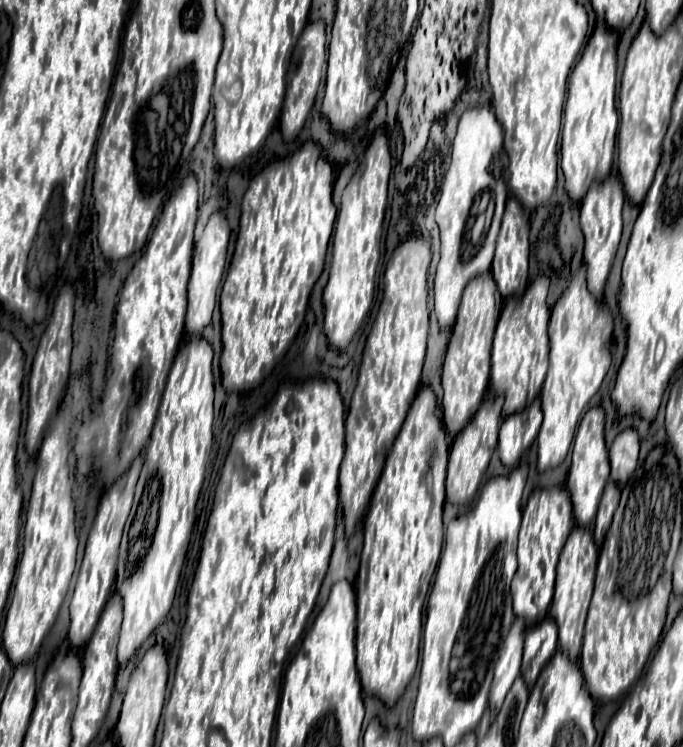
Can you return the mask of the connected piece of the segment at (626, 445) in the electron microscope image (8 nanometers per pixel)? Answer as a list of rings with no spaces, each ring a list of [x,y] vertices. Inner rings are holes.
[[[625,428],[619,432],[609,448],[611,460],[611,480],[623,484],[637,468],[639,460],[639,434],[635,428]]]

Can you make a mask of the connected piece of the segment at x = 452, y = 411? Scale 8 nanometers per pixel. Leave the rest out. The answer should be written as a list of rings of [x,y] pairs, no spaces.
[[[489,272],[475,276],[463,290],[461,306],[449,340],[447,356],[443,362],[443,420],[451,436],[459,434],[463,426],[471,420],[479,408],[483,396],[489,390],[489,356],[495,324],[499,318],[501,306],[497,306],[497,286]]]

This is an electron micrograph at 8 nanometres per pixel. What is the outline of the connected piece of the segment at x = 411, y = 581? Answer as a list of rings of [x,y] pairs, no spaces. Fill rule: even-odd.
[[[421,386],[421,390],[417,392],[417,398],[413,400],[413,406],[409,408],[409,414],[403,422],[403,428],[401,428],[401,434],[397,436],[397,442],[393,444],[393,450],[389,452],[387,460],[385,460],[385,466],[383,466],[383,472],[381,472],[381,478],[379,478],[379,486],[383,488],[377,488],[375,486],[375,492],[371,496],[371,502],[369,502],[369,508],[367,508],[367,514],[365,514],[365,520],[363,520],[363,550],[361,550],[361,564],[359,564],[359,574],[357,574],[357,580],[355,580],[355,594],[357,594],[357,672],[359,672],[359,678],[361,678],[361,684],[363,684],[363,690],[367,694],[375,694],[377,698],[381,698],[385,704],[393,704],[397,696],[401,696],[403,688],[409,684],[413,672],[415,672],[415,666],[417,666],[417,656],[419,656],[419,640],[421,640],[421,614],[423,614],[423,606],[425,606],[425,598],[427,598],[427,592],[429,592],[429,582],[431,582],[431,576],[435,574],[437,568],[437,562],[439,562],[439,554],[441,554],[441,546],[443,546],[443,508],[445,503],[445,480],[448,464],[448,451],[449,442],[447,442],[447,434],[443,430],[443,424],[437,416],[437,398],[433,394],[433,390],[429,386]],[[429,462],[435,462],[432,467],[433,475],[433,487],[432,492],[427,490],[425,486],[425,474],[429,470]]]

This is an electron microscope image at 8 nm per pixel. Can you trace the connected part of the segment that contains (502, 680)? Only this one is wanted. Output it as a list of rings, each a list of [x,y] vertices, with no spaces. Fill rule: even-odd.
[[[515,618],[511,624],[511,630],[503,642],[503,648],[499,652],[499,658],[495,660],[493,684],[491,684],[491,692],[489,692],[489,704],[491,704],[493,712],[499,710],[499,706],[505,700],[505,694],[509,692],[513,680],[520,673],[523,630],[525,630],[525,622],[521,622],[521,618]]]

